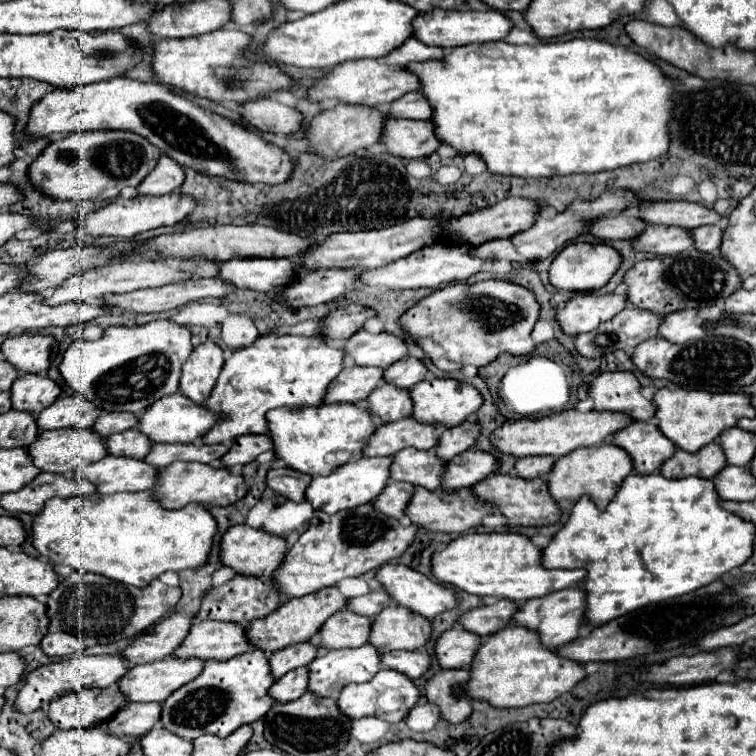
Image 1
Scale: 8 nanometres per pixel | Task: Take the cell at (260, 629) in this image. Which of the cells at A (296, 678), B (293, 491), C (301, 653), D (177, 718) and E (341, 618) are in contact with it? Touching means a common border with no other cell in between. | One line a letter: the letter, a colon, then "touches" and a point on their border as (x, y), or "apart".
A: apart
B: apart
C: touches (292, 644)
D: touches (259, 649)
E: touches (327, 619)

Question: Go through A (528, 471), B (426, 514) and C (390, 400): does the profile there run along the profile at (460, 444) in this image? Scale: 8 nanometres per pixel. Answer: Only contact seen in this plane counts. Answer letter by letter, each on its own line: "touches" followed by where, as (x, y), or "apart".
A: apart
B: apart
C: apart

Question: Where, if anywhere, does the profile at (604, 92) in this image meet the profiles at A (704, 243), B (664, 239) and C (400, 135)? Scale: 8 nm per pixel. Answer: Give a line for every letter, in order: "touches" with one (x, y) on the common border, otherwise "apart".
A: apart
B: apart
C: touches (435, 131)

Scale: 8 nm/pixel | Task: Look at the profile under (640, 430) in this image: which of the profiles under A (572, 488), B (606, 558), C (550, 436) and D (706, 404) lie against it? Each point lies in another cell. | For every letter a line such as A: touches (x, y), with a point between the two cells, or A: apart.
A: touches (624, 451)
B: touches (647, 473)
C: touches (618, 429)
D: touches (664, 435)

